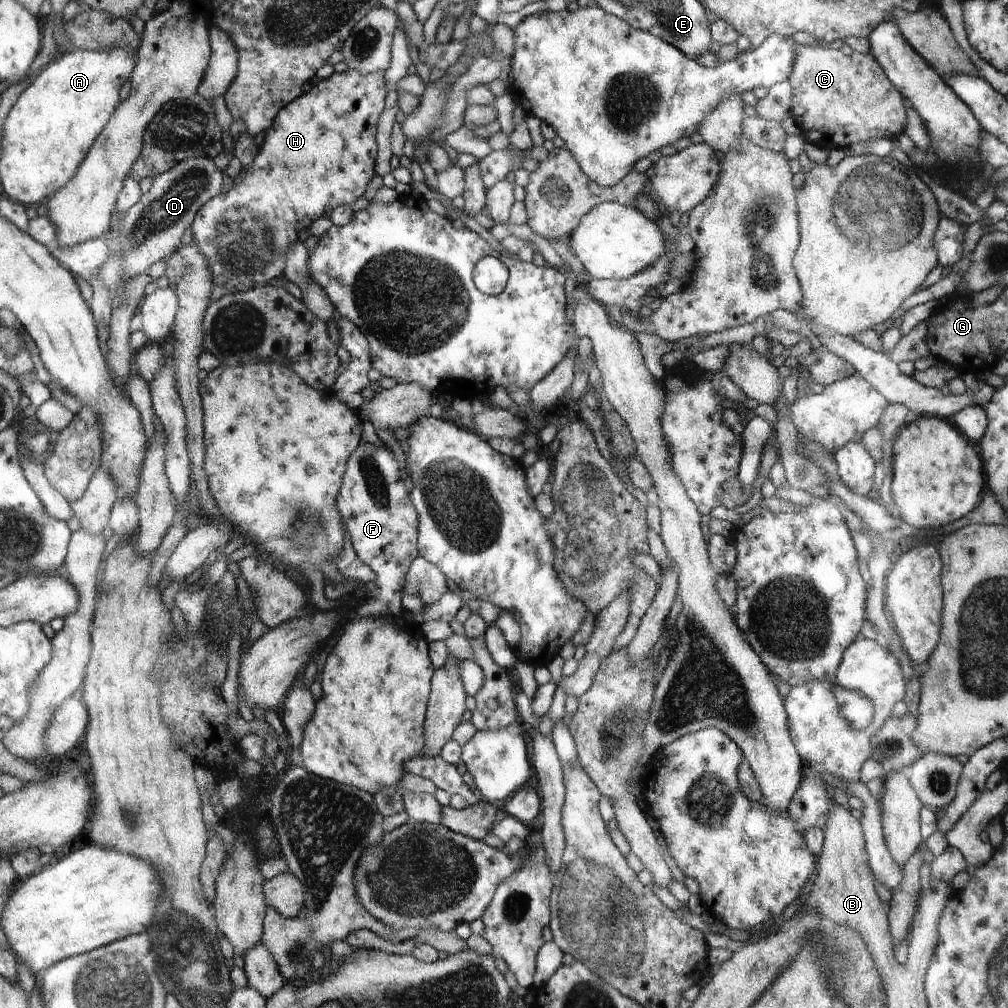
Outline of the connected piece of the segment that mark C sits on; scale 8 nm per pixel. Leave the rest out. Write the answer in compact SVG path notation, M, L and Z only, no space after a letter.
M796 45L792 64L786 80L791 84L791 116L806 142L831 151L833 148L846 148L868 139L894 139L905 132L908 122L905 101L874 55L856 51L852 55L844 55L840 49L824 45Z

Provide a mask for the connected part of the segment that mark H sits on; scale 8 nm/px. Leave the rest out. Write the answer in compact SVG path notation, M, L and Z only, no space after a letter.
M348 69L320 79L308 93L278 111L273 126L265 131L258 154L244 172L241 169L233 178L234 187L209 200L192 225L194 240L207 256L219 284L231 290L242 284L268 285L272 278L282 278L286 252L296 242L298 232L310 228L320 217L329 218L336 207L352 206L366 192L368 182L374 178L374 134L386 95L384 71L366 75Z

